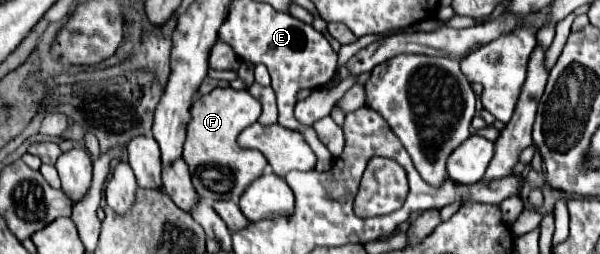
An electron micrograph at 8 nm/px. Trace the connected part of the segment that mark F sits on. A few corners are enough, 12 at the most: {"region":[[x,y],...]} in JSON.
{"region":[[217,88],[191,106],[183,160],[229,168],[225,200],[239,202],[265,156],[237,144],[261,104]]}

